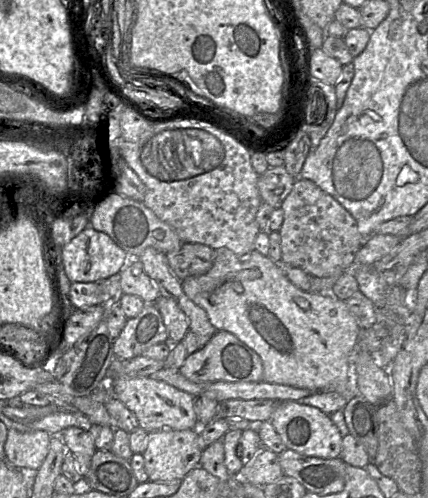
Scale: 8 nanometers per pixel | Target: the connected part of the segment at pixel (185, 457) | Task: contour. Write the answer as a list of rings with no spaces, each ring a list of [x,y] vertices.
[[[162,429],[148,433],[148,445],[143,452],[145,471],[151,482],[183,480],[193,469],[200,466],[204,451],[203,441],[197,430]]]

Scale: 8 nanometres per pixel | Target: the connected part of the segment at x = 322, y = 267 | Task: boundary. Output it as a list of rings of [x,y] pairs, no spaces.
[[[295,178],[289,195],[281,204],[284,220],[278,231],[281,239],[281,266],[293,266],[311,277],[340,275],[367,241],[358,231],[355,218],[332,196],[310,180]]]

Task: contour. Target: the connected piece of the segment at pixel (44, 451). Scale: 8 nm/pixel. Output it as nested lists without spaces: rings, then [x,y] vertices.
[[[8,429],[5,460],[17,469],[35,473],[48,455],[51,438],[52,435],[43,430],[19,432]]]

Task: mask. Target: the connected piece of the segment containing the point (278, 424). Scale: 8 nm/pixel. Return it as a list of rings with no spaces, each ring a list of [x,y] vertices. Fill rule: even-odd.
[[[283,401],[277,405],[270,422],[287,449],[305,456],[323,459],[340,457],[343,437],[331,420],[330,415],[325,414],[320,409],[300,404],[297,401]]]

